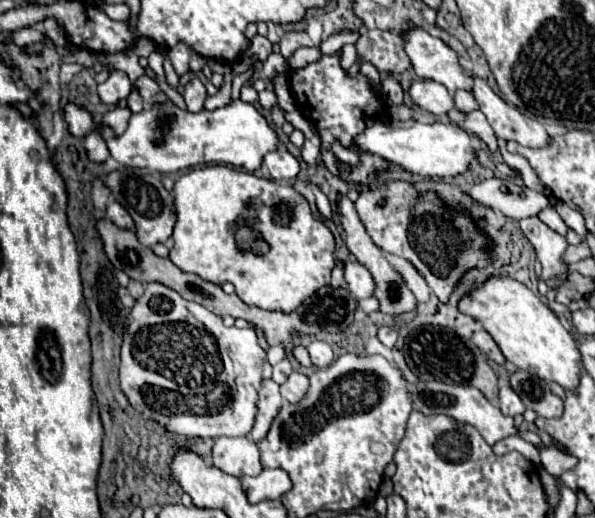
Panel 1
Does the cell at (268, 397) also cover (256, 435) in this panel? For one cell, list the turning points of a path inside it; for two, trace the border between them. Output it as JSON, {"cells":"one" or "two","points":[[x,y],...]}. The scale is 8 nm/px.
{"cells":"one","points":[[268,416]]}

